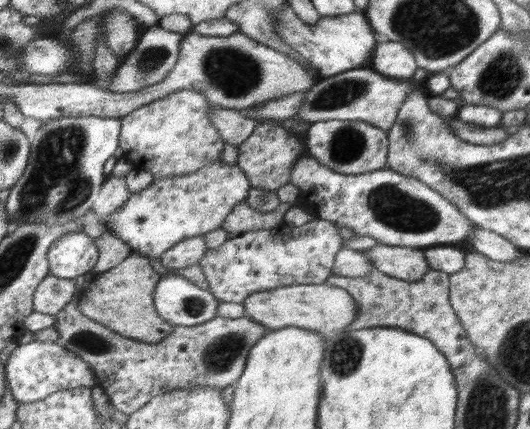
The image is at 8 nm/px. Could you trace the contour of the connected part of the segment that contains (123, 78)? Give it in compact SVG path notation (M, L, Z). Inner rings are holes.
M158 24L145 28L138 39L138 45L126 55L126 59L120 62L118 69L114 71L108 90L116 93L140 91L164 80L178 61L180 43L190 31L192 29L186 33L168 31Z

